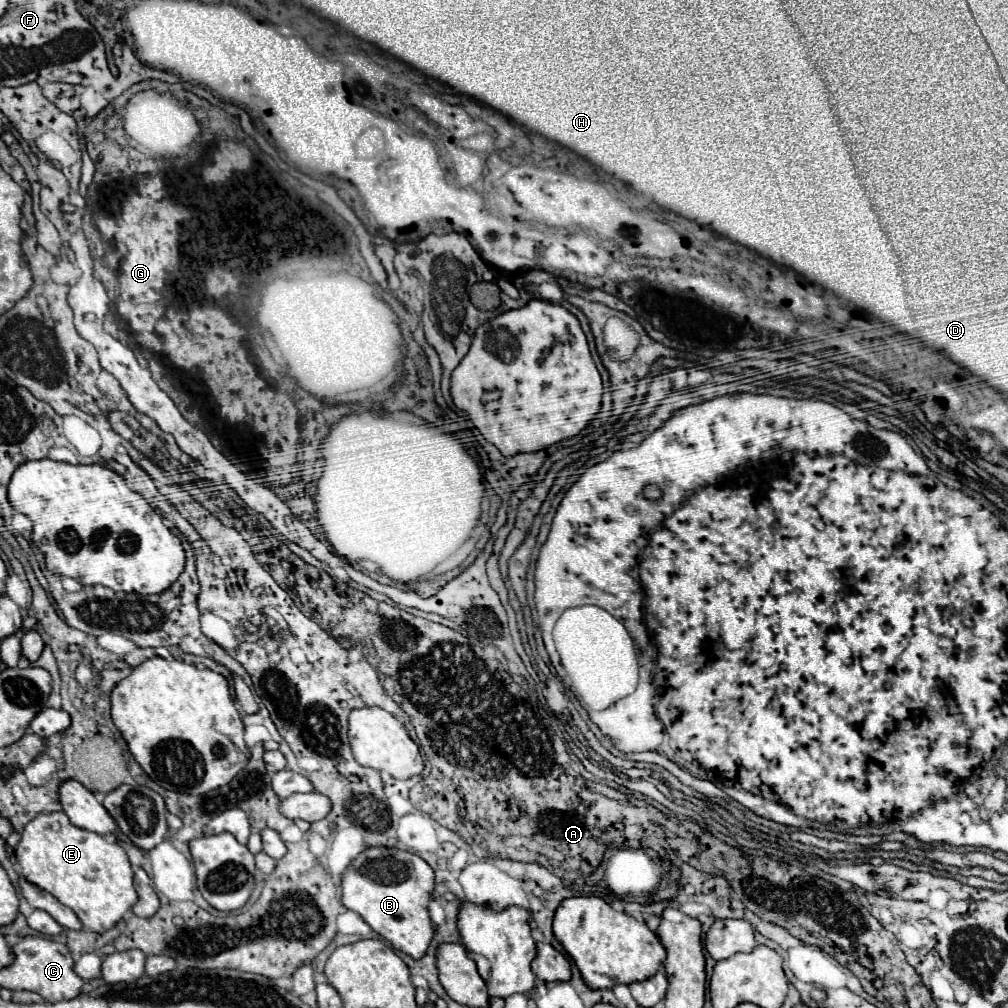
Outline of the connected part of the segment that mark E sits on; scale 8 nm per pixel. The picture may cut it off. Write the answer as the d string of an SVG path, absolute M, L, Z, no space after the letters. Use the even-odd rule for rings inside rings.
M62 811L42 813L24 827L20 845L16 847L20 875L70 907L86 929L102 933L114 927L138 901L128 855L112 841L106 835L72 825Z

